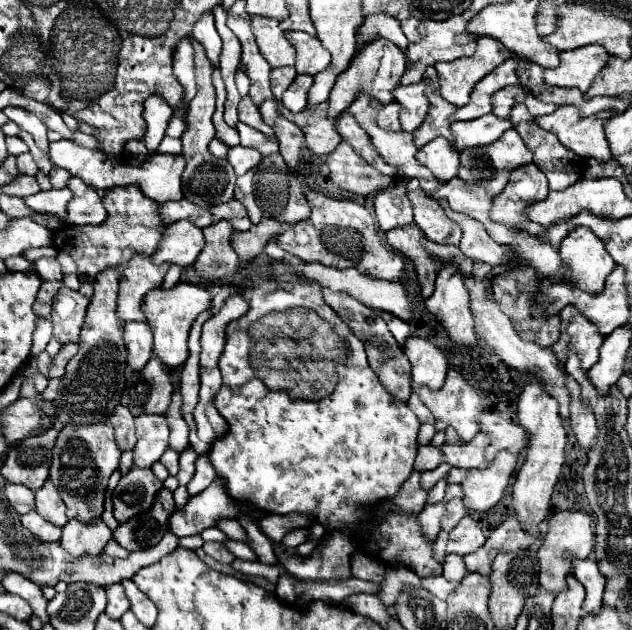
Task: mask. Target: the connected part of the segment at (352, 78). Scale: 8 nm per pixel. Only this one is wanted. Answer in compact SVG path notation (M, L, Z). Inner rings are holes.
M376 38L372 42L366 42L356 52L350 66L336 78L336 84L334 84L334 88L330 92L330 100L328 100L330 102L328 116L336 118L338 114L342 114L350 106L350 102L356 98L358 92L366 92L366 94L378 98L382 104L392 102L394 100L392 90L400 84L404 70L406 70L406 58L404 58L404 52L396 44L392 44L384 38Z

